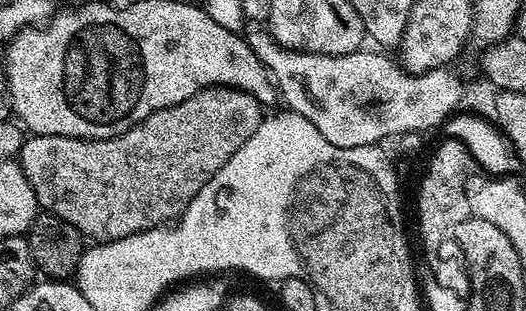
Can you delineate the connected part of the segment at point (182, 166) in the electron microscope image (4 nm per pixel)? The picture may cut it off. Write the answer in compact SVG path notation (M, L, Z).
M206 87L197 93L193 93L193 97L181 101L169 109L161 109L150 115L145 121L133 125L125 133L114 135L108 139L74 139L73 137L57 137L56 135L31 135L24 138L23 148L18 153L17 162L19 168L25 173L29 185L33 185L33 193L44 212L69 221L69 225L76 227L80 235L88 240L124 239L129 237L130 234L137 234L141 227L151 226L151 224L161 226L163 222L176 219L176 212L187 203L188 196L194 195L195 191L202 187L204 181L211 180L221 170L225 161L229 161L229 157L233 157L233 153L237 153L237 149L241 149L241 145L245 145L245 141L249 141L249 137L253 137L257 125L264 118L264 108L248 91L239 91L235 87Z

